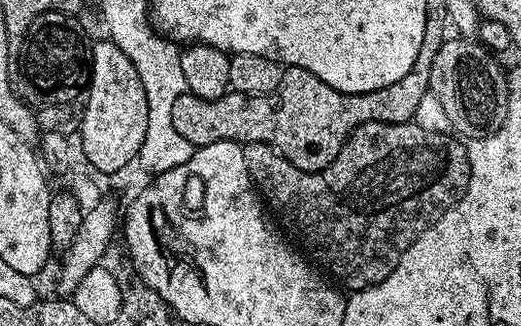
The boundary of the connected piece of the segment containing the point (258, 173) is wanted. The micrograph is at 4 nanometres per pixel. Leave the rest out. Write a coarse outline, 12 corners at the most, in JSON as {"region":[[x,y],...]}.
{"region":[[364,122],[305,172],[243,144],[275,217],[372,288],[470,181],[466,144]]}

